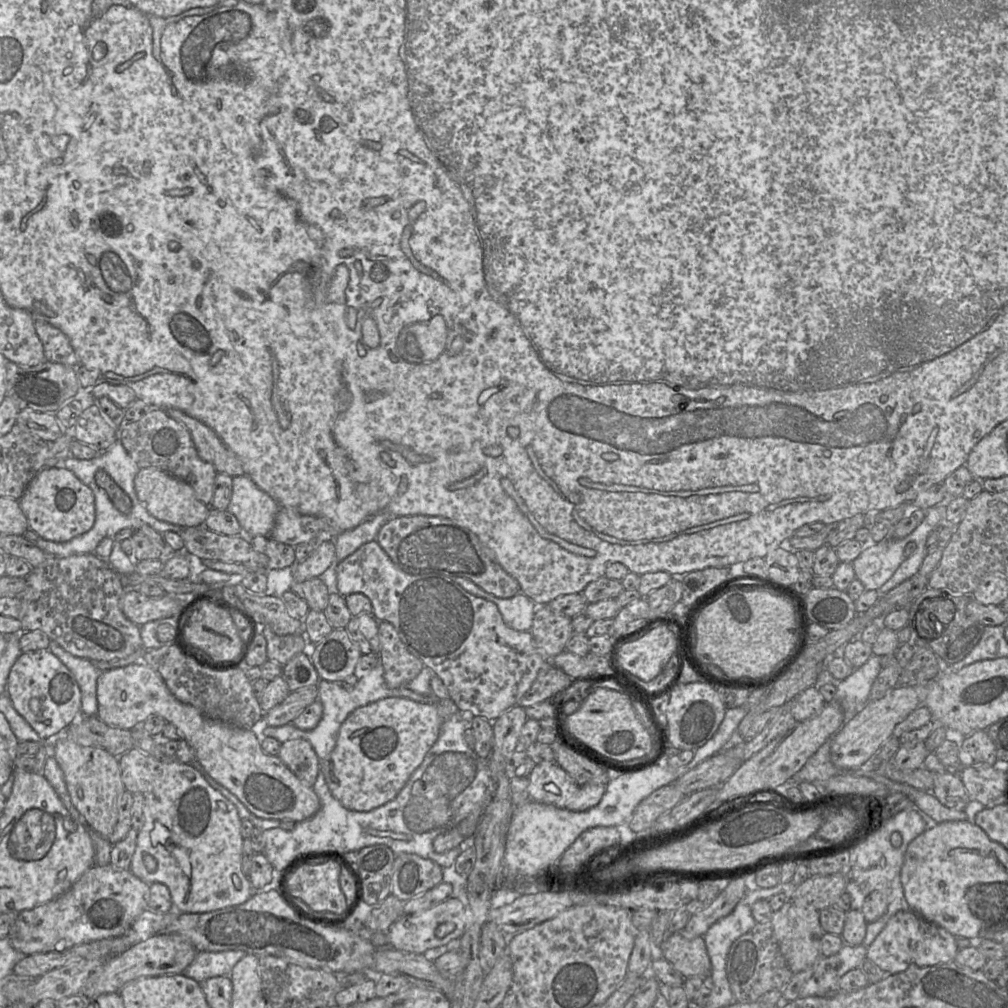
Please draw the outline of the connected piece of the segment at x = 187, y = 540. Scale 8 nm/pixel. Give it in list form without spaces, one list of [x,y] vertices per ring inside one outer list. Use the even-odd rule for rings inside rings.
[[[204,524],[183,527],[177,532],[184,542],[184,549],[202,560],[225,563],[255,562],[250,539],[243,531],[229,536],[211,531]]]

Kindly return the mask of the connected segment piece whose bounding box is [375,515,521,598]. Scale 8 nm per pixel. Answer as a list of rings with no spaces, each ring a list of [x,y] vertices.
[[[422,515],[393,517],[381,527],[375,541],[399,569],[410,575],[442,574],[466,578],[497,598],[511,598],[521,592],[518,581],[502,568],[477,535],[450,519]]]

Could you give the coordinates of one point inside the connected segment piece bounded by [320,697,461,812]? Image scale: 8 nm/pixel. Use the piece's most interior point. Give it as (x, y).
(379, 746)

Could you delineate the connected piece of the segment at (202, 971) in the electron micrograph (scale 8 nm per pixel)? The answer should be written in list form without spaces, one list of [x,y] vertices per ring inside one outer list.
[[[242,950],[198,951],[182,974],[199,983],[211,977],[229,976],[234,965],[245,955]]]

